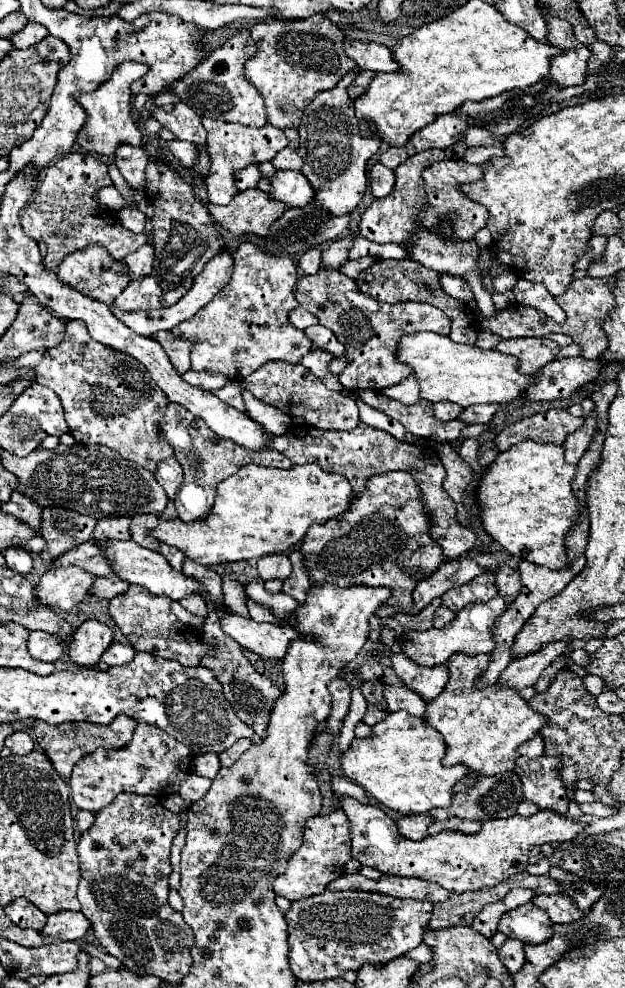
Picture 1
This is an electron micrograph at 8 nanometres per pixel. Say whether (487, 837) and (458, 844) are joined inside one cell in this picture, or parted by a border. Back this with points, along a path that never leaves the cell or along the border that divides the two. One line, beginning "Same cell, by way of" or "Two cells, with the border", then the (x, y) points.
Same cell, by way of (472, 845)

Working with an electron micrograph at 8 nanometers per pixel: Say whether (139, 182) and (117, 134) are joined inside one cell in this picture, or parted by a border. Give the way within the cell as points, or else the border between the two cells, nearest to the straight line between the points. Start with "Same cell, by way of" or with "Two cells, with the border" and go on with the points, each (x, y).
Two cells, with the border (112, 159), (119, 145), (127, 144), (134, 146), (143, 146)

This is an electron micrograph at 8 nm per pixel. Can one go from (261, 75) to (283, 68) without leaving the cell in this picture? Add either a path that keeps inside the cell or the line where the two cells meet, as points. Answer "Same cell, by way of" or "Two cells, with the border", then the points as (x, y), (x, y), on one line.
Same cell, by way of (272, 75)

